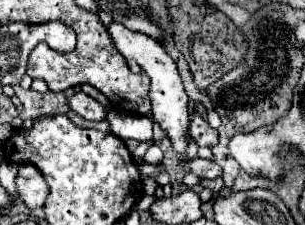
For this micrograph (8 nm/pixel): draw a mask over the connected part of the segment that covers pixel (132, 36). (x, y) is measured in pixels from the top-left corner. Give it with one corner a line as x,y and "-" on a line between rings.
113,21
109,27
107,27
115,47
121,51
121,55
125,59
133,59
151,79
151,89
149,89
149,99
151,99
151,115
153,115
153,121
165,131
167,139
171,141
173,149
183,155
187,151
187,145
189,145
189,139
187,139
187,133
189,133
189,109
187,109
187,95
185,95
185,89
183,89
183,83
181,83
181,77
177,73
177,65
175,61
167,55
167,51
151,37
143,35
143,33
133,33
129,31
125,25

